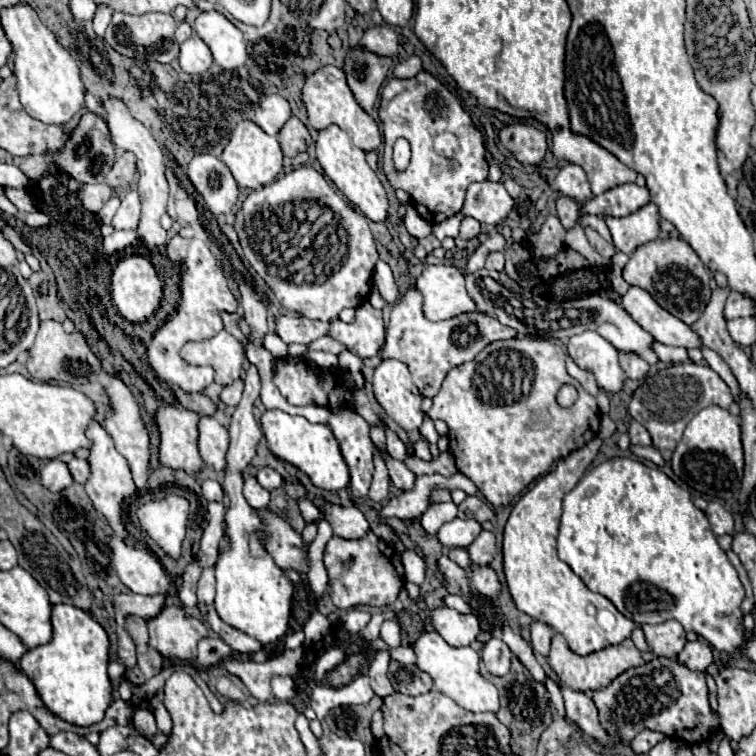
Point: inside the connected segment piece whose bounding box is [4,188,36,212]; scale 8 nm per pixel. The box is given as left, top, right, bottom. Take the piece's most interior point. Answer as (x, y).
(19, 198)

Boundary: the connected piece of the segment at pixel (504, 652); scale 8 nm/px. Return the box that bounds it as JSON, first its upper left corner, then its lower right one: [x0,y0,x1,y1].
[482,638,510,676]

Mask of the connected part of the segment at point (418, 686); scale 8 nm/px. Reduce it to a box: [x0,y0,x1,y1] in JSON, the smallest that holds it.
[390,662,434,696]

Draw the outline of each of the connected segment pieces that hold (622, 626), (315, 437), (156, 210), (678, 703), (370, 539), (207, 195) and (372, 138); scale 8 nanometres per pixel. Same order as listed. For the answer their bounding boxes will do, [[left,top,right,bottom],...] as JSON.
[[502,436,636,656],[262,410,350,490],[102,98,168,240],[590,658,720,744],[324,530,404,610],[188,154,238,216],[302,64,382,152]]

